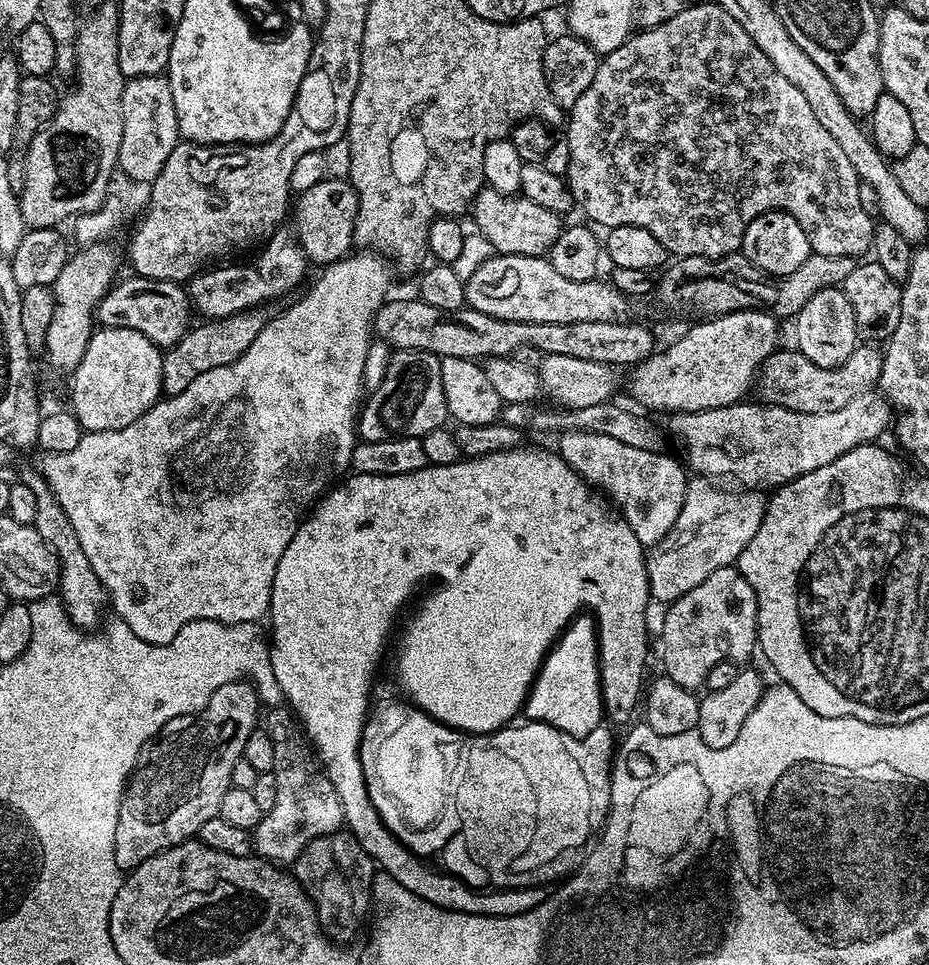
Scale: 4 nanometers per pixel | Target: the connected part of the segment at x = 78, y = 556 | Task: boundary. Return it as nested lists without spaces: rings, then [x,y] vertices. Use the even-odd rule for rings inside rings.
[[[32,470],[22,476],[22,483],[30,486],[38,498],[37,513],[34,517],[34,527],[38,534],[48,543],[60,566],[60,579],[58,581],[58,595],[63,603],[66,614],[72,623],[81,630],[95,629],[95,624],[100,620],[100,603],[105,603],[106,593],[98,574],[90,566],[90,558],[82,554],[82,542],[78,542],[78,534],[74,534],[74,526],[66,518],[58,498],[50,490],[39,471]]]

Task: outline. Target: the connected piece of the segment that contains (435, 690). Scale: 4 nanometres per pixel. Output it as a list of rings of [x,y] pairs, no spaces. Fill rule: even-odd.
[[[513,446],[503,448],[500,452],[491,452],[485,456],[469,456],[456,460],[453,464],[428,463],[422,470],[414,470],[414,474],[379,476],[378,474],[357,472],[341,479],[335,487],[321,495],[318,503],[309,511],[299,530],[294,534],[290,546],[286,546],[286,550],[278,562],[278,571],[274,574],[272,606],[270,609],[270,621],[272,620],[270,662],[274,666],[274,678],[278,678],[278,686],[282,686],[282,694],[287,707],[291,709],[297,721],[302,725],[304,735],[308,737],[324,772],[330,778],[330,782],[342,802],[347,831],[355,836],[356,840],[366,850],[366,854],[370,854],[377,865],[383,871],[388,872],[390,878],[394,878],[394,882],[398,882],[398,886],[410,890],[412,896],[422,898],[434,906],[445,908],[451,912],[465,912],[466,914],[478,914],[479,916],[497,916],[498,918],[510,918],[514,914],[526,914],[530,910],[534,910],[534,906],[538,906],[548,897],[550,894],[549,889],[539,884],[528,882],[523,886],[515,888],[477,890],[465,884],[457,876],[453,876],[443,870],[435,872],[432,869],[435,867],[427,859],[416,856],[383,824],[383,820],[379,817],[378,810],[374,808],[374,802],[367,792],[362,762],[359,761],[359,744],[360,736],[363,734],[364,721],[368,719],[370,713],[368,695],[372,692],[372,679],[375,678],[376,667],[379,666],[380,659],[384,656],[384,647],[387,646],[388,635],[391,634],[392,627],[396,624],[396,615],[403,610],[404,603],[415,594],[416,587],[423,580],[428,580],[431,576],[440,575],[444,575],[444,581],[417,606],[416,613],[409,618],[408,625],[404,628],[404,637],[401,638],[400,649],[396,652],[396,676],[400,679],[401,686],[404,687],[406,694],[404,696],[411,703],[415,704],[417,708],[421,708],[423,712],[430,714],[438,722],[442,722],[446,726],[455,728],[465,734],[487,734],[489,732],[497,732],[500,728],[511,725],[515,721],[512,719],[515,718],[516,712],[518,716],[518,713],[524,707],[524,702],[528,698],[528,693],[532,687],[533,680],[536,678],[536,673],[540,671],[540,665],[544,663],[544,657],[548,655],[548,649],[554,643],[554,634],[559,633],[562,626],[567,625],[569,619],[575,617],[583,609],[580,607],[585,604],[586,607],[592,608],[588,610],[594,617],[596,625],[598,651],[600,654],[600,693],[604,699],[605,713],[610,717],[610,720],[612,716],[613,722],[611,721],[611,723],[613,725],[624,723],[624,725],[627,725],[629,723],[627,720],[635,712],[637,715],[638,709],[642,704],[642,693],[646,688],[644,667],[648,664],[648,604],[650,605],[650,593],[648,591],[648,565],[646,563],[645,545],[640,544],[638,538],[634,538],[634,530],[630,530],[630,526],[624,521],[624,517],[613,511],[593,491],[588,481],[583,480],[559,454],[555,451],[547,452],[544,448],[524,447]],[[483,491],[504,492],[504,496],[496,496],[492,500],[492,512],[500,519],[496,524],[496,528],[504,533],[496,532],[493,536],[487,536],[486,533],[480,532],[476,536],[476,544],[484,549],[476,548],[472,553],[456,552],[456,532],[476,532],[480,528],[480,520],[484,524],[488,524],[492,520],[492,512],[488,509],[487,502],[483,500]],[[516,492],[520,496],[533,496],[536,499],[536,540],[540,543],[540,548],[528,548],[523,552],[520,547],[523,546],[524,539],[528,536],[527,530],[520,528],[517,532],[512,532],[516,528],[516,504],[512,501],[516,496]]]

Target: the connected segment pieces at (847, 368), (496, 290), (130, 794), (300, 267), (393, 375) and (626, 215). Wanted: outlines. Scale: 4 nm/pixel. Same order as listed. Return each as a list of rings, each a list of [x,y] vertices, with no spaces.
[[[860,342],[850,358],[842,366],[823,368],[814,366],[810,358],[806,358],[801,352],[789,350],[777,350],[760,367],[758,373],[758,392],[765,401],[770,404],[780,404],[802,414],[830,414],[834,410],[842,410],[846,402],[858,398],[858,394],[869,391],[879,381],[883,351],[875,343]]]
[[[493,254],[464,281],[464,303],[482,314],[510,322],[610,322],[623,321],[628,312],[629,297],[612,287],[607,279],[597,278],[586,282],[570,282],[554,270],[543,256],[501,256]]]
[[[242,679],[230,682],[226,686],[218,686],[218,690],[214,690],[210,702],[202,711],[197,712],[195,716],[179,716],[170,722],[166,722],[163,732],[156,739],[150,740],[144,745],[143,750],[140,751],[140,756],[136,759],[136,767],[132,769],[132,774],[129,776],[127,784],[124,785],[124,793],[120,799],[120,809],[118,810],[118,830],[114,830],[114,858],[122,870],[137,868],[142,862],[146,862],[146,858],[164,852],[168,848],[174,847],[175,844],[182,844],[185,840],[193,839],[199,833],[202,822],[210,822],[210,818],[220,814],[222,798],[226,795],[226,790],[232,787],[230,773],[234,771],[234,762],[241,760],[244,755],[246,738],[250,738],[250,734],[257,731],[258,728],[256,711],[262,708],[262,701],[257,689],[253,685],[251,688],[248,684],[251,683],[247,679]]]
[[[278,230],[268,237],[263,247],[255,253],[256,260],[249,264],[225,263],[223,266],[209,267],[193,276],[186,284],[191,307],[195,311],[197,308],[201,317],[217,320],[235,312],[249,312],[251,308],[267,305],[267,300],[276,300],[279,296],[294,291],[304,280],[306,253],[296,236],[291,231],[284,231]]]
[[[413,348],[393,351],[386,366],[386,378],[371,389],[358,412],[358,436],[366,442],[382,442],[395,436],[419,436],[445,427],[449,419],[446,394],[442,390],[441,357]]]
[[[714,2],[689,3],[681,12],[674,14],[674,18],[653,28],[637,31],[622,46],[618,46],[618,50],[603,57],[594,74],[594,82],[586,86],[582,98],[578,98],[578,102],[574,102],[567,113],[566,135],[570,146],[570,166],[566,177],[568,189],[571,190],[578,208],[589,216],[587,219],[593,225],[601,224],[604,230],[618,226],[642,226],[642,230],[650,230],[650,234],[654,234],[654,238],[658,238],[658,242],[662,242],[662,246],[673,257],[731,256],[739,249],[740,240],[751,220],[762,212],[773,210],[789,212],[796,219],[798,226],[806,230],[806,238],[817,256],[860,258],[864,251],[867,253],[871,249],[874,216],[862,208],[862,181],[854,166],[850,166],[842,146],[838,146],[833,135],[822,126],[822,122],[818,122],[802,90],[798,90],[798,86],[794,86],[790,78],[780,74],[774,62],[758,48],[754,38],[750,38],[750,34],[746,34],[746,30],[742,30],[742,26],[738,26],[738,22],[734,22],[734,18],[730,18],[730,14],[726,14],[726,10],[722,10]]]

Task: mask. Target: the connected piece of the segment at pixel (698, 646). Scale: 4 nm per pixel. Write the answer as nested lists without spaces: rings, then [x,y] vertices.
[[[739,567],[714,570],[706,582],[698,582],[694,590],[667,605],[665,612],[668,613],[660,628],[660,648],[664,651],[662,672],[678,682],[678,686],[699,689],[710,666],[718,666],[723,660],[741,662],[757,651],[758,602]]]

